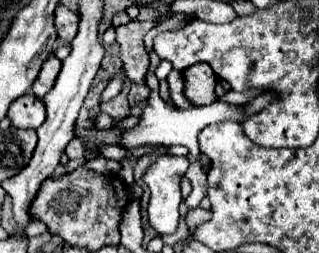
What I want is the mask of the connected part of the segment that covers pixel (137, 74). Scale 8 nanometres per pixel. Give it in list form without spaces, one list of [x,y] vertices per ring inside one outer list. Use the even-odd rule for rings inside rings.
[[[130,22],[116,28],[120,58],[124,64],[124,72],[132,84],[146,84],[146,70],[150,66],[150,60],[142,38],[152,26],[154,22]]]

